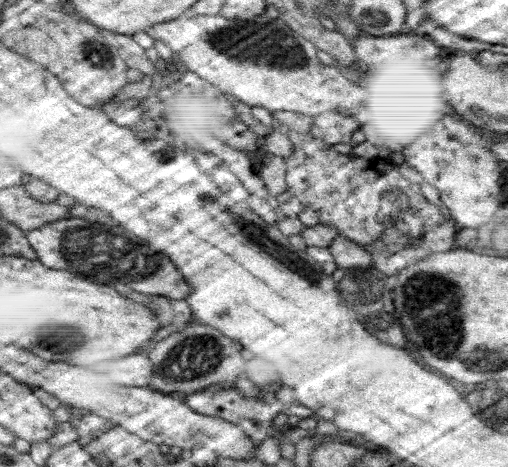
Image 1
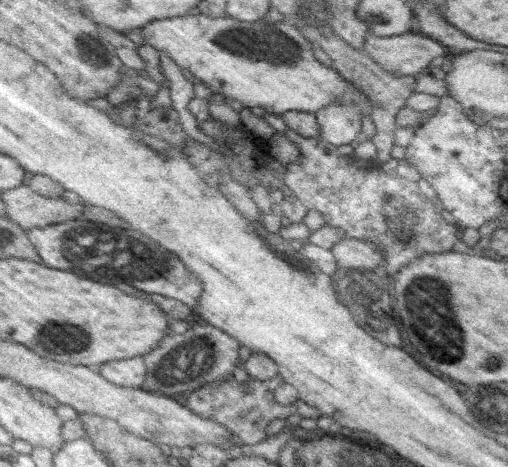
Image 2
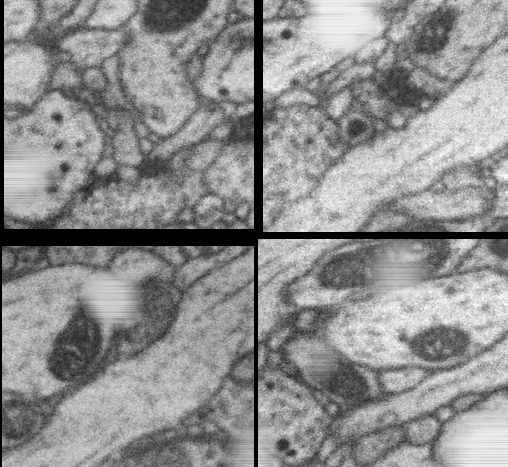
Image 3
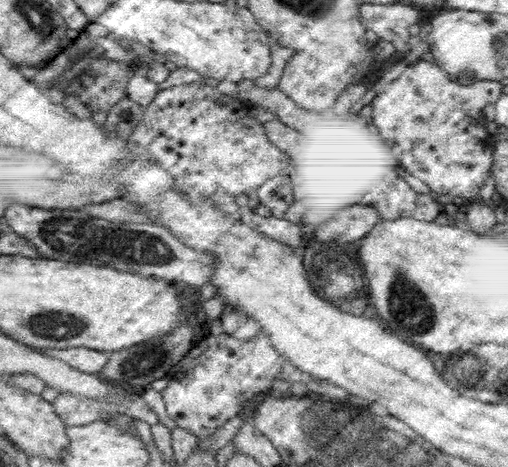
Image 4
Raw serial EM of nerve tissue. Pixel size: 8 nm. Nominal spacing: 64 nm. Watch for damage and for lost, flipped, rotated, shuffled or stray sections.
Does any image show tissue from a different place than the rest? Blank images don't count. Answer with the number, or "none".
none

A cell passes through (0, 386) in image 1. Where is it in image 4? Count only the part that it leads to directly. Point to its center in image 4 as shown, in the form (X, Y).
(30, 424)

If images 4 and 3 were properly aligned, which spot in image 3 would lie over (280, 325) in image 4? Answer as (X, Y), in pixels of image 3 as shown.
(208, 362)

